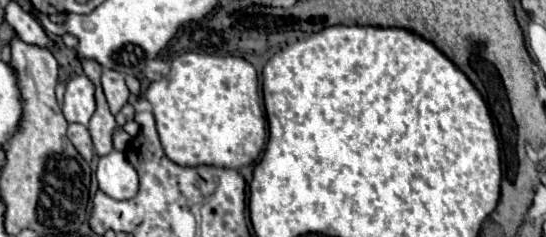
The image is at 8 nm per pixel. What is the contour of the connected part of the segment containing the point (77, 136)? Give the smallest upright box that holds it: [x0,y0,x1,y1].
[67,123,93,161]

